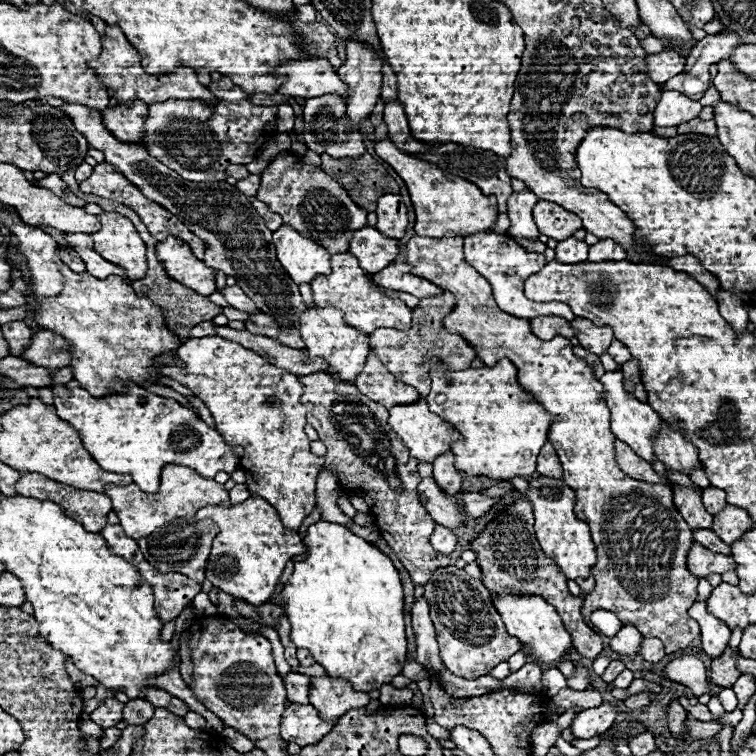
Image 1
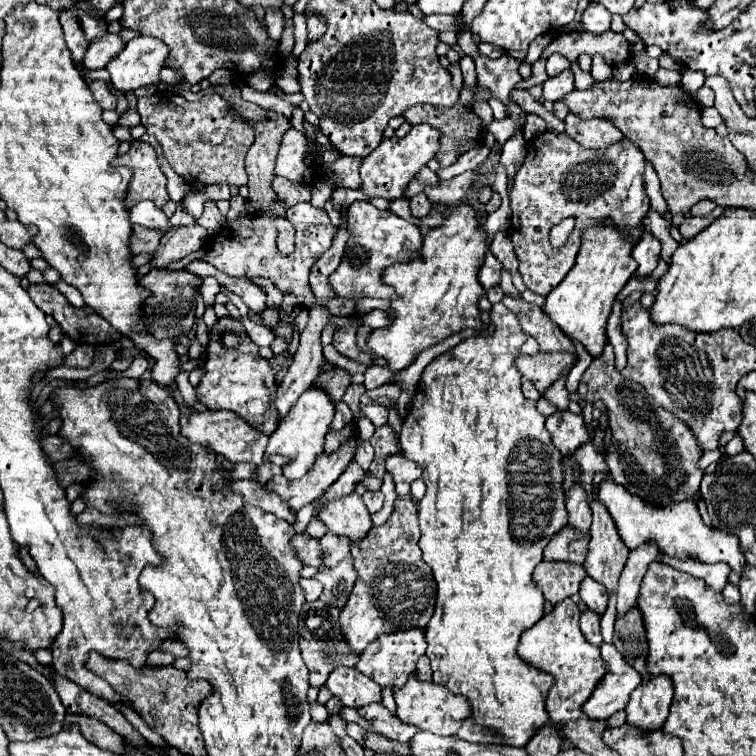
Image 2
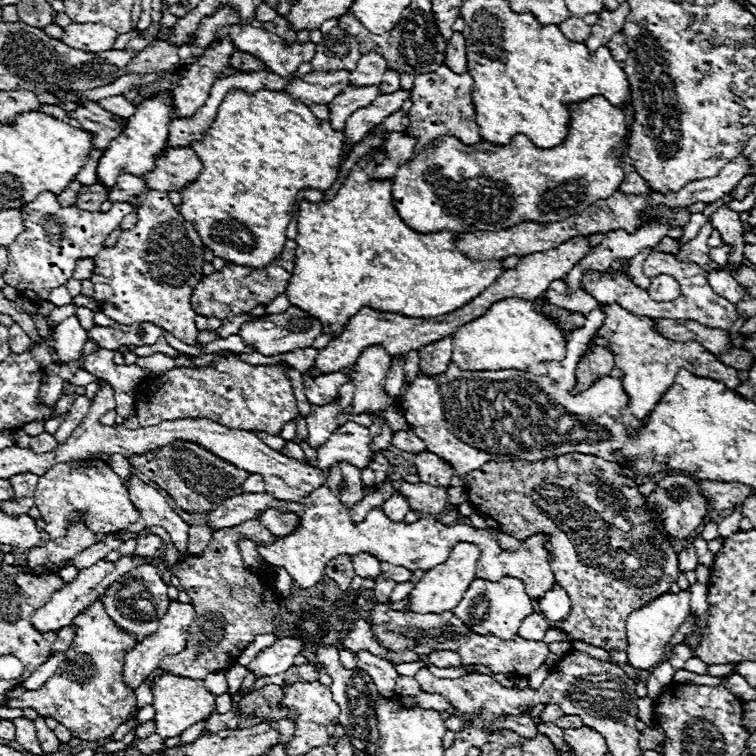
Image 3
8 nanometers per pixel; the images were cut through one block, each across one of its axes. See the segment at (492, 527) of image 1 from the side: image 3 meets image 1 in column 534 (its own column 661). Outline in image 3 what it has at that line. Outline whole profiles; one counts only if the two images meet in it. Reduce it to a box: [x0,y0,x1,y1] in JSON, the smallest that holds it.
[464,452,680,650]

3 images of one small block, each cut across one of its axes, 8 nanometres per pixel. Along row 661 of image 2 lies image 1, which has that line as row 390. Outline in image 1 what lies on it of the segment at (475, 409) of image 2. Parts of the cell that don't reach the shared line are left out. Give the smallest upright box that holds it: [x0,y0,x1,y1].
[426,356,550,480]

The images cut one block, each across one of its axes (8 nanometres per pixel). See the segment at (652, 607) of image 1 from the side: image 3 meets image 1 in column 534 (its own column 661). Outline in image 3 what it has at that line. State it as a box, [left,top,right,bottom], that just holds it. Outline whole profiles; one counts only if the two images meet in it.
[596,304,740,434]

